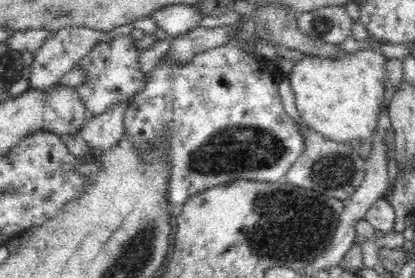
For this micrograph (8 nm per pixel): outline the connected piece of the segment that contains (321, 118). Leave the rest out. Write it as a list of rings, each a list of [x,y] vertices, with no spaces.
[[[360,49],[357,53],[345,53],[344,56],[334,56],[332,52],[325,56],[305,54],[302,59],[296,60],[288,75],[295,95],[296,108],[303,123],[334,142],[350,143],[352,140],[360,140],[372,143],[386,90],[386,61],[382,53],[371,49]]]

